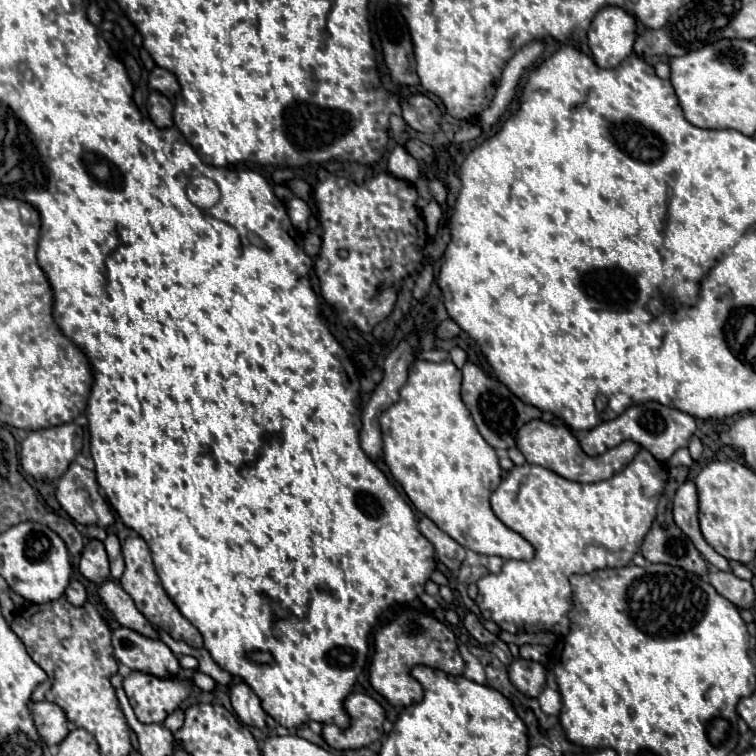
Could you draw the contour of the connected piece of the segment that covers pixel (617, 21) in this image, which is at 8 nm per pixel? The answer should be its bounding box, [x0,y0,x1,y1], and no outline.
[588,6,636,68]

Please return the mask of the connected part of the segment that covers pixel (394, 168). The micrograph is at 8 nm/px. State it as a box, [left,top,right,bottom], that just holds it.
[388,148,420,182]

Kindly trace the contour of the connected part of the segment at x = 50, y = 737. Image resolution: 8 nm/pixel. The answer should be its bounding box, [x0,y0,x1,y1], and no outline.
[32,702,68,746]

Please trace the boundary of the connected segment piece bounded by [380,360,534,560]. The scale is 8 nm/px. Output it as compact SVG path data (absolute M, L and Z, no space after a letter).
M416 360L400 400L380 416L384 460L410 502L458 544L486 556L532 560L532 544L504 526L490 508L490 494L502 480L502 468L494 448L474 428L470 410L460 398L460 384L462 372L450 360Z

